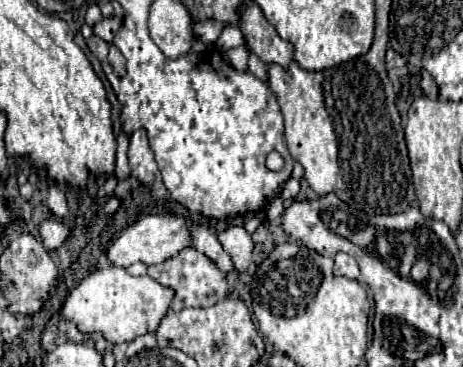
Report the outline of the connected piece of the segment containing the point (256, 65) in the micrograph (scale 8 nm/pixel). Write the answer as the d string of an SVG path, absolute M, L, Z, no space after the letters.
M249 53L249 71L261 79L261 81L267 81L267 65L255 55L255 53Z

